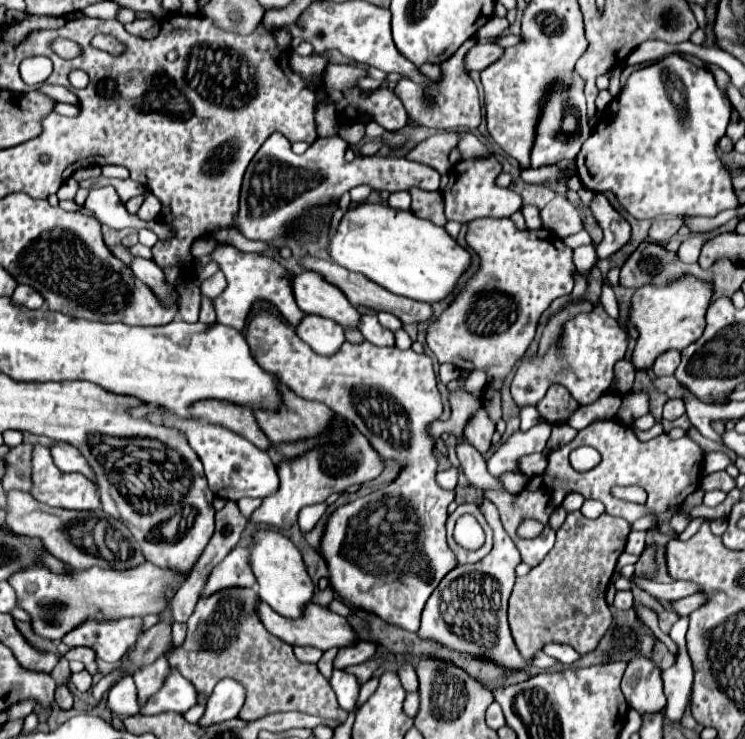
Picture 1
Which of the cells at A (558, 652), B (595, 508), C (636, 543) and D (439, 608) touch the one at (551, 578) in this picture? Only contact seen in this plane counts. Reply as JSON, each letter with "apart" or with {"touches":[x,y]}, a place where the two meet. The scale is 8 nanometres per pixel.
{"A":{"touches":[563,643]},"B":{"touches":[590,517]},"C":{"touches":[626,540]},"D":{"touches":[509,625]}}

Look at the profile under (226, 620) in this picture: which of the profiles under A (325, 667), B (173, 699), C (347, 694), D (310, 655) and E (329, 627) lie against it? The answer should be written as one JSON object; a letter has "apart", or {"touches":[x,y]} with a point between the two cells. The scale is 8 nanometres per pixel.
{"A":{"touches":[321,672]},"B":{"touches":[185,677]},"C":{"touches":[336,697]},"D":{"touches":[299,659]},"E":{"touches":[267,629]}}

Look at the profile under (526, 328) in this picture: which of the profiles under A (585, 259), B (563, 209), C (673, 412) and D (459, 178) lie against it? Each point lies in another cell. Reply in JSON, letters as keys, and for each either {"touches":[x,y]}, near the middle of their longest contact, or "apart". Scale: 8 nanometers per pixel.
{"A":{"touches":[573,261]},"B":{"touches":[553,232]},"C":"apart","D":{"touches":[488,217]}}

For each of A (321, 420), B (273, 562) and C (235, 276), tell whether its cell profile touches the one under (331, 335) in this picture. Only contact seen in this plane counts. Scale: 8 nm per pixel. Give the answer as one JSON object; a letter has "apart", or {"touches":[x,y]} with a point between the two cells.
{"A":"apart","B":"apart","C":{"touches":[300,320]}}

